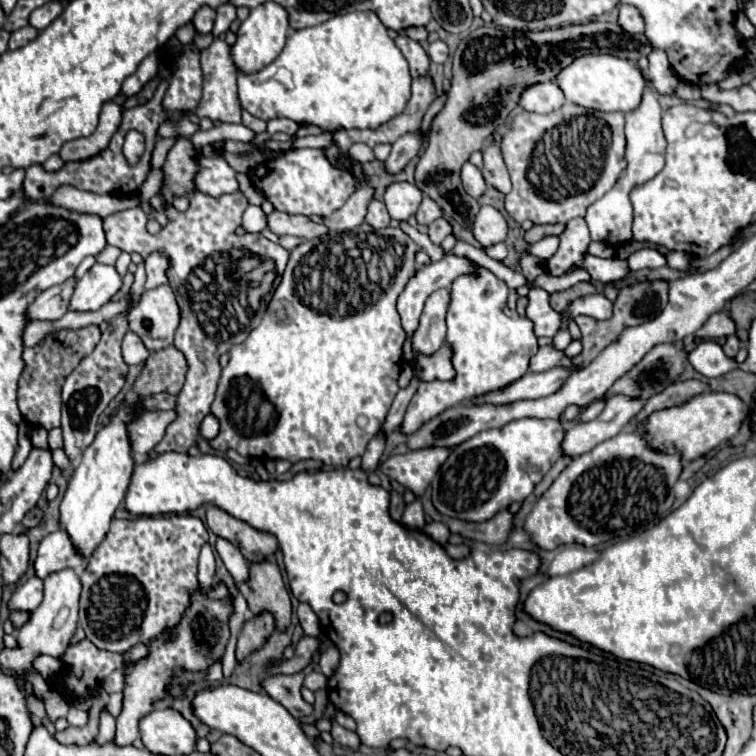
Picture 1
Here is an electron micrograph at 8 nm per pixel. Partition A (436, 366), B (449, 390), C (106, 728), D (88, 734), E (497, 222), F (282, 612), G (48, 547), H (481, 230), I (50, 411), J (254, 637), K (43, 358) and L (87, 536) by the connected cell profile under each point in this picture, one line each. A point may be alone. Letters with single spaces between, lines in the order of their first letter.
A
B
C
D
E H
F
G
I K
J
L

